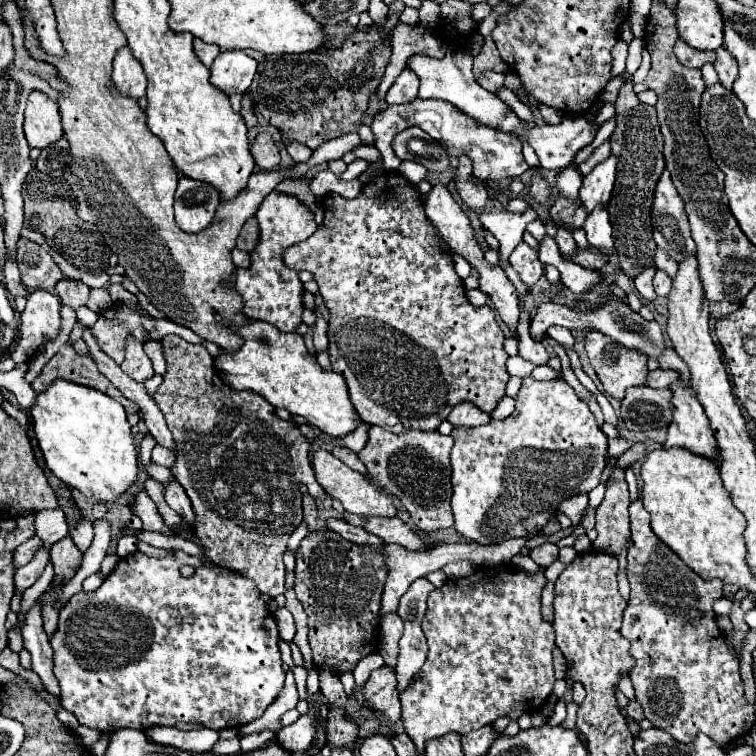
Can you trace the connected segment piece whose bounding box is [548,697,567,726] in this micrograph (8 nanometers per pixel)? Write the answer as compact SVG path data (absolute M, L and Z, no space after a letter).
M563 697L559 698L555 708L554 715L548 720L549 725L559 725L566 718L566 702Z

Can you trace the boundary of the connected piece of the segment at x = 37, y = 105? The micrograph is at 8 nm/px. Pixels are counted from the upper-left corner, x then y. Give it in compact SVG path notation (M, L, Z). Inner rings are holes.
M32 91L26 103L24 133L30 147L44 149L62 137L62 121L58 105L42 91Z

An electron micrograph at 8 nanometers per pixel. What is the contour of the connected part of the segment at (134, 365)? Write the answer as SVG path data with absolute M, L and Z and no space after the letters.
M130 339L126 345L126 361L120 365L134 381L144 383L146 379L154 377L154 369L152 369L152 361L146 355L142 343Z

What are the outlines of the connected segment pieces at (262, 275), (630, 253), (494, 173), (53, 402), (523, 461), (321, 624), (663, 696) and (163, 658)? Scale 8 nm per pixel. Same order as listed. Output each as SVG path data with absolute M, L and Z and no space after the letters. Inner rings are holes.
M272 191L256 211L256 221L260 227L260 239L256 247L250 251L250 267L234 269L234 289L242 297L244 307L242 313L250 319L268 321L284 333L292 333L302 323L302 295L304 283L298 277L298 271L284 265L284 251L298 243L306 241L316 231L314 215L308 211L304 203L300 203L292 195Z
M622 73L626 77L626 85L620 89L616 101L616 129L610 137L610 147L614 157L618 159L618 175L612 191L612 199L608 205L610 221L614 225L614 251L620 259L620 267L624 273L634 279L646 267L654 265L656 243L652 239L652 203L658 179L664 171L664 139L658 127L656 111L650 105L644 105L638 95L632 91L632 75Z
M416 99L416 101L406 103L406 105L390 105L386 111L376 115L376 119L370 125L374 135L376 135L374 145L384 157L386 171L398 169L398 157L390 151L390 143L392 143L394 135L398 135L400 131L404 131L412 125L424 129L430 137L438 139L440 143L454 147L456 151L452 151L452 155L466 153L472 159L472 167L474 167L472 173L482 181L486 181L486 179L514 179L514 177L520 177L528 169L528 165L522 157L522 143L518 143L516 137L506 135L498 129L474 123L474 119L470 119L468 115L462 115L462 111L458 111L454 105L450 105L446 101Z
M56 379L46 391L36 395L30 407L36 439L50 471L66 485L96 501L112 501L136 479L138 453L130 435L124 407L102 391Z
M528 377L516 395L516 411L510 417L502 421L490 419L490 423L480 427L454 427L450 435L454 439L450 453L454 527L464 537L482 545L538 533L548 519L556 515L558 505L564 499L578 493L590 493L598 487L606 467L608 437L598 427L590 407L564 379L536 381Z
M334 531L308 533L296 553L294 573L294 591L308 615L308 641L316 669L352 671L362 657L378 649L380 595L386 581L386 565L378 547L350 543Z
M642 497L630 505L632 539L628 549L628 583L630 601L624 611L622 635L630 641L630 655L634 667L630 669L630 679L636 691L636 701L644 709L644 717L656 727L670 733L682 743L692 743L700 733L708 735L718 747L728 745L734 737L742 735L746 727L752 729L754 707L744 697L744 681L740 677L738 659L728 649L724 633L716 625L716 613L712 609L714 599L722 597L724 583L704 581L696 575L684 561L678 559L650 529L650 515L642 505Z
M138 551L134 555L120 559L114 573L108 579L104 579L104 583L94 593L72 595L72 599L60 611L58 629L50 637L50 645L54 651L54 675L60 681L60 689L62 689L60 699L62 699L64 709L72 711L76 715L76 719L80 721L80 725L98 729L102 733L110 733L120 727L144 731L154 725L174 727L178 721L184 721L184 723L192 721L192 723L202 723L204 727L220 731L226 727L242 727L242 725L262 717L266 707L272 705L274 699L282 693L286 673L282 669L282 659L280 659L280 651L278 651L278 629L276 629L276 621L274 621L272 613L268 609L264 609L264 605L260 601L260 591L256 589L256 585L250 579L236 575L236 573L226 577L216 569L202 567L200 557L192 557L182 551L170 551L170 553L178 555L178 557L154 559L154 557L146 557L144 553ZM184 565L194 567L194 575L182 577L180 567L184 567Z

